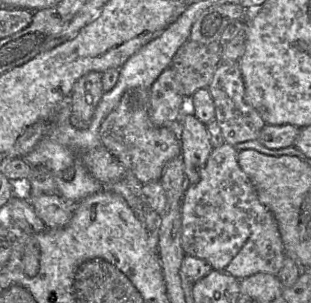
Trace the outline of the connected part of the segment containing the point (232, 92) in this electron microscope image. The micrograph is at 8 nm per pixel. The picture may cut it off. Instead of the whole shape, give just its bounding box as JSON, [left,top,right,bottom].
[207,62,266,146]

